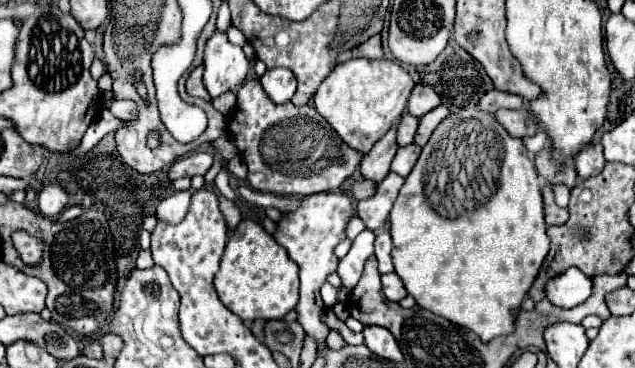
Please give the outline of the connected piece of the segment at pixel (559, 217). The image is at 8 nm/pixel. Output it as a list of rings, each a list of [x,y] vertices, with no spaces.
[[[545,185],[541,189],[541,195],[543,195],[543,205],[545,205],[543,209],[545,209],[545,221],[547,221],[547,225],[561,225],[561,223],[565,223],[569,213],[567,213],[567,209],[557,207],[557,203],[553,199],[551,185]]]

